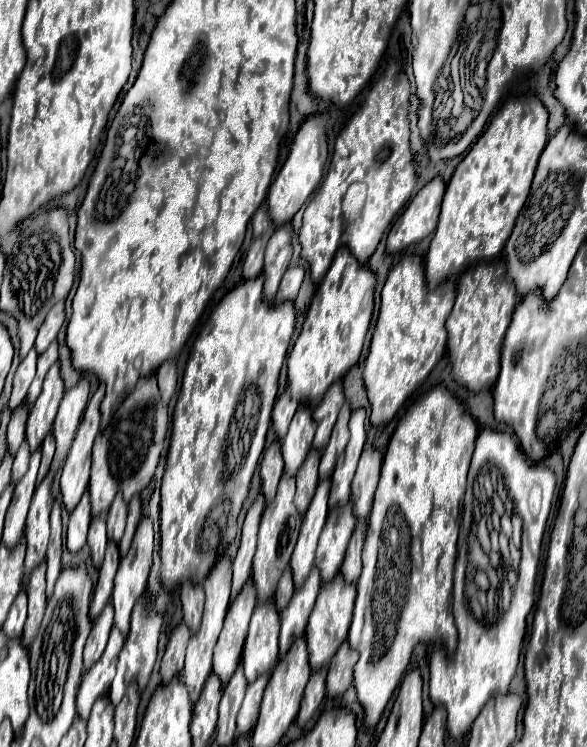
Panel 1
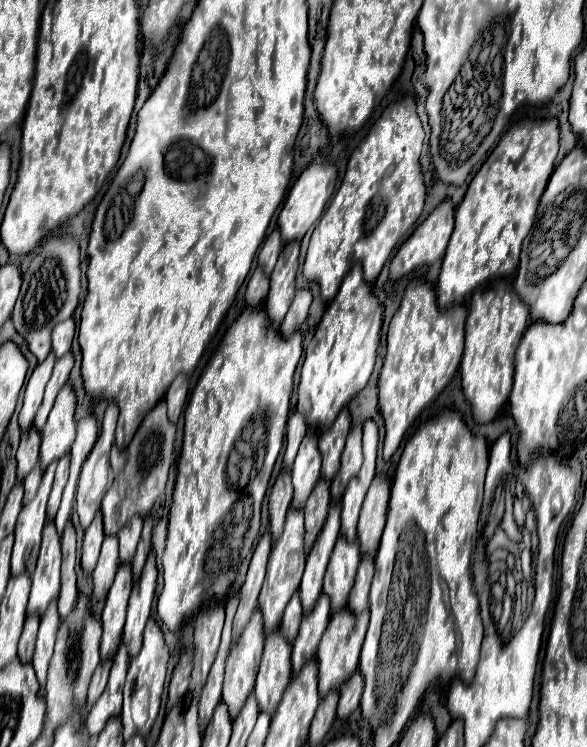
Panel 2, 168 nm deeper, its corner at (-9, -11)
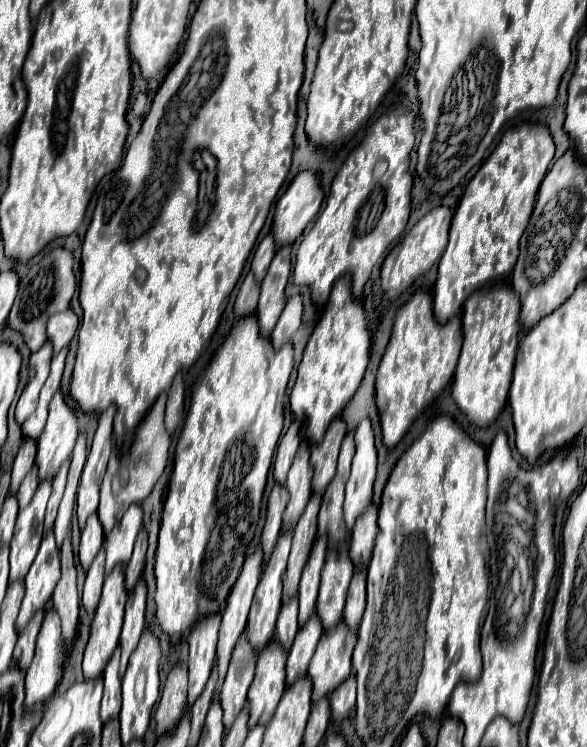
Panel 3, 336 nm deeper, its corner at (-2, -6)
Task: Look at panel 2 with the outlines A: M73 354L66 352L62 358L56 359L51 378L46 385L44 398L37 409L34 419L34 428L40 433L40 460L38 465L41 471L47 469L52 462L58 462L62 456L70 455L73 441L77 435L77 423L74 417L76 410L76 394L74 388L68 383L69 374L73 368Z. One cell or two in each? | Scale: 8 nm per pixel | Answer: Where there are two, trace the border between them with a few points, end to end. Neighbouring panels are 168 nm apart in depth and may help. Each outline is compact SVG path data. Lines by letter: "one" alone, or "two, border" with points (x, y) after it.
A: two, border (67, 383), (57, 392), (40, 433)

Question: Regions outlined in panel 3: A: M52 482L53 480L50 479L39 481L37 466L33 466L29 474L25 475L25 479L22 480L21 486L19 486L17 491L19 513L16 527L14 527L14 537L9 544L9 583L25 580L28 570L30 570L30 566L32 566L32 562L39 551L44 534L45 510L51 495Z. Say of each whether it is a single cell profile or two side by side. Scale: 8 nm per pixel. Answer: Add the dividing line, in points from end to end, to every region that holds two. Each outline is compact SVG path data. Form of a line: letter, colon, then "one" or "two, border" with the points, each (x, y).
A: two, border (39, 481), (29, 503), (19, 510)

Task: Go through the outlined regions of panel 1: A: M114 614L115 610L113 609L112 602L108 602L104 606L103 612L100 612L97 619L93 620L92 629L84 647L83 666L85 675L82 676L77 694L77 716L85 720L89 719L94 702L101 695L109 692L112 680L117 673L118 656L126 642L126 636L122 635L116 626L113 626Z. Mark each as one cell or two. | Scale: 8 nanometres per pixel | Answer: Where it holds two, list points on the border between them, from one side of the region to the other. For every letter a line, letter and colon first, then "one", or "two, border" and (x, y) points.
A: two, border (113, 626), (109, 630), (108, 638), (101, 654), (85, 671)

